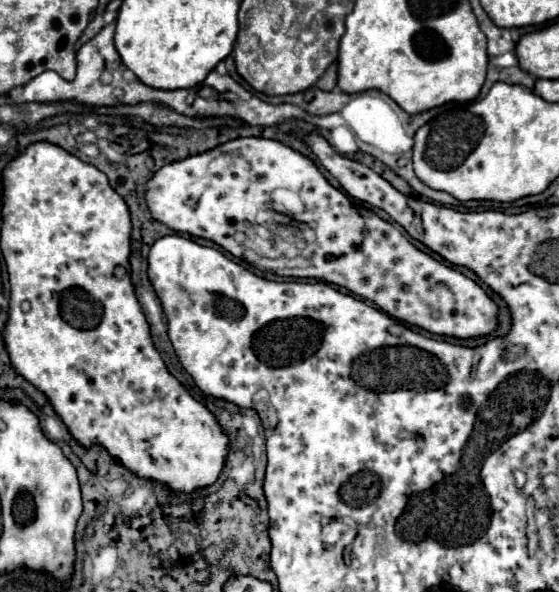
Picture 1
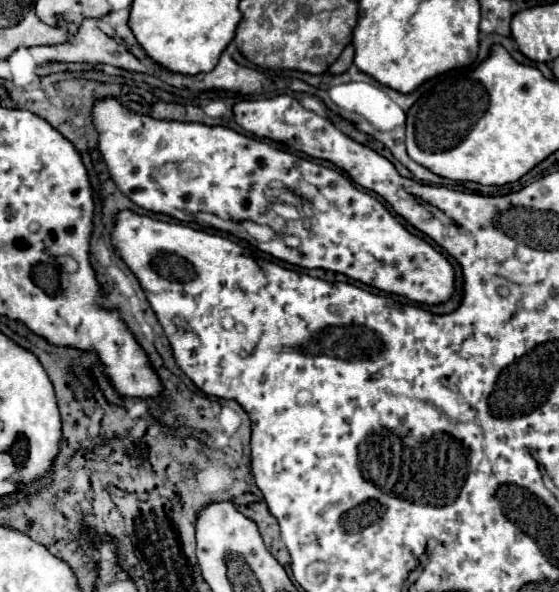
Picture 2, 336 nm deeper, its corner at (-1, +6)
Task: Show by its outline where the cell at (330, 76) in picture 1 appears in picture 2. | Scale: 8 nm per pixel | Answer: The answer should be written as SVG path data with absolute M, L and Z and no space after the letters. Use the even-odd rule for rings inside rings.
M347 45L345 49L343 49L343 53L337 57L337 61L329 67L329 73L333 73L333 75L339 75L339 73L345 73L351 65L353 65L353 55L355 55L355 51L353 51L353 45Z

